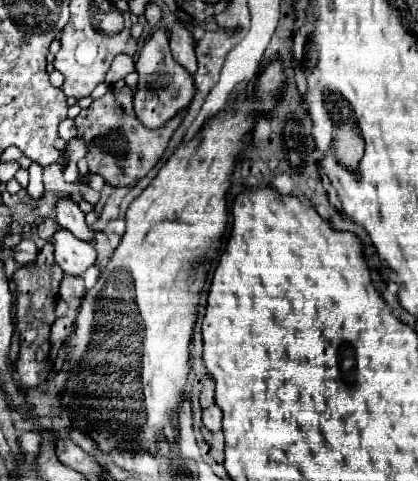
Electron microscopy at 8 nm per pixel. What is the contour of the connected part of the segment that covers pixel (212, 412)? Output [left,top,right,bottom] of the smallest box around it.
[202,405,222,433]

